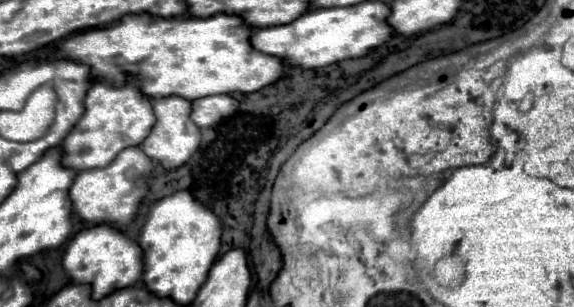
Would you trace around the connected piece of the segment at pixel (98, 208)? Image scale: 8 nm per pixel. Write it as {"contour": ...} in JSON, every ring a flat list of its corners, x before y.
{"contour":[[129,147,117,155,117,159,105,169,89,169,77,173,71,189,69,199,73,203,73,211,89,221,89,223,107,223,107,225,127,225,133,221,135,211,143,195,147,193,149,177,153,171,153,161,139,149]]}

